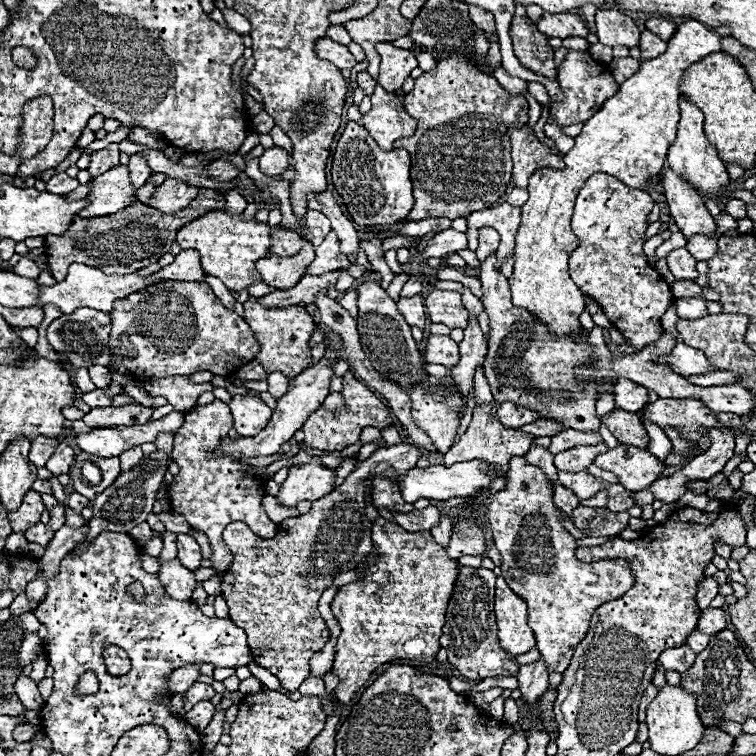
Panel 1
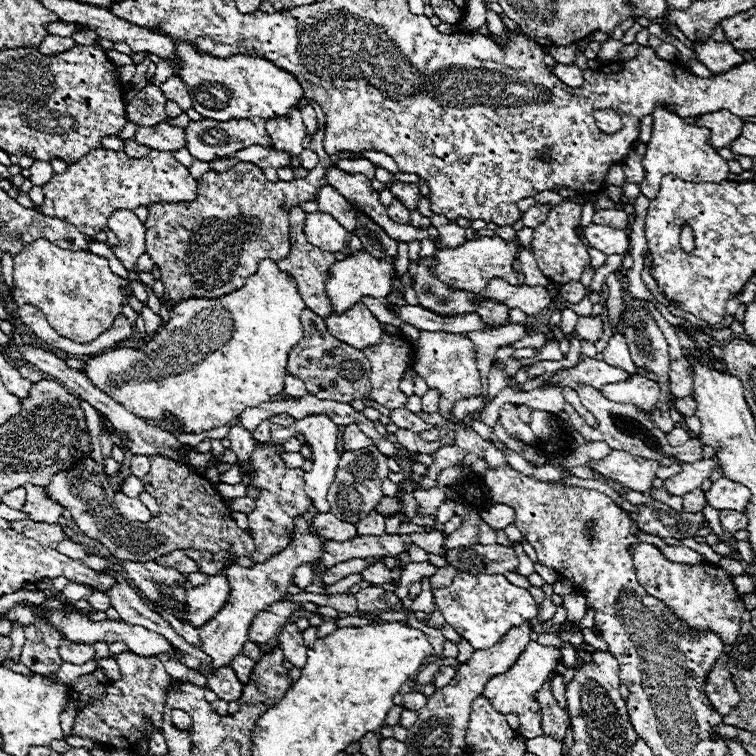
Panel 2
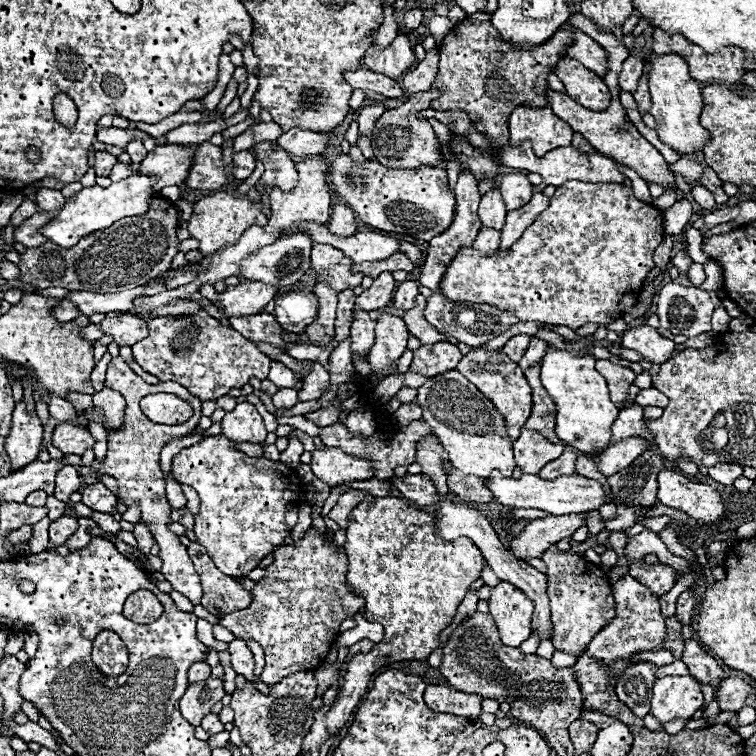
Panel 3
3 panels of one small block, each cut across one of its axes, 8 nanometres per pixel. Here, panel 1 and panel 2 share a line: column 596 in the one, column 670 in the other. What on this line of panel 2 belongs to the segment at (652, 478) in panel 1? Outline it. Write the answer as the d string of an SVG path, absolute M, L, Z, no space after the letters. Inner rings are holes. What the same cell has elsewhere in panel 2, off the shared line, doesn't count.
M612 450L610 456L598 462L590 462L588 466L594 468L598 474L604 474L610 480L616 480L630 490L646 492L656 476L660 466L680 464L676 458L662 458L662 460L648 460L642 456L632 456L622 450Z

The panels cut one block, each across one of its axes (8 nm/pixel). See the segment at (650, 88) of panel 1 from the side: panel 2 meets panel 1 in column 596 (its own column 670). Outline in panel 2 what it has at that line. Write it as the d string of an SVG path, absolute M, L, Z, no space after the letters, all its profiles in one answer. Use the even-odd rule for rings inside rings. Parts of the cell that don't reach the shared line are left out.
M664 106L654 108L652 118L654 118L652 138L648 142L648 150L642 160L646 176L644 176L644 182L640 184L640 190L644 196L654 198L658 194L660 178L666 174L676 174L686 182L722 182L728 178L730 170L726 160L722 160L718 152L708 146L708 140L712 134L708 128L686 124L684 118L680 118L674 112L668 112Z

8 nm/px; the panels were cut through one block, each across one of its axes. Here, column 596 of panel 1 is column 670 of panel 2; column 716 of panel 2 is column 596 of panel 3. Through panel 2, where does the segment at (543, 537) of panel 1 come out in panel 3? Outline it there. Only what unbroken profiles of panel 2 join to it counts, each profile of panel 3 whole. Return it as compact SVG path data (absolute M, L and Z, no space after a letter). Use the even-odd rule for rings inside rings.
M556 546L544 552L542 560L548 566L548 598L550 612L554 622L554 638L552 644L560 652L580 654L590 644L594 634L602 630L602 626L610 624L616 616L616 604L612 598L612 586L596 564L586 560L584 556L574 556L570 552L558 552Z

